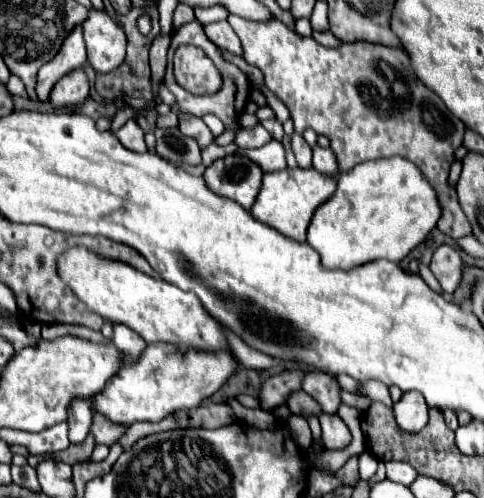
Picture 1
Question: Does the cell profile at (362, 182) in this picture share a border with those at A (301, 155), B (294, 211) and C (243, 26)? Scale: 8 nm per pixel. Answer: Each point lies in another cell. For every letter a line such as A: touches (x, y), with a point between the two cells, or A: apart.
A: apart
B: touches (318, 207)
C: touches (418, 170)

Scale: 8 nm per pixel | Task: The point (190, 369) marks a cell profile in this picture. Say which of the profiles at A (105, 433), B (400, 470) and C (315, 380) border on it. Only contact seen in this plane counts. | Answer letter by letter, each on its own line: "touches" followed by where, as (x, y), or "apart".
A: touches (109, 419)
B: apart
C: apart

